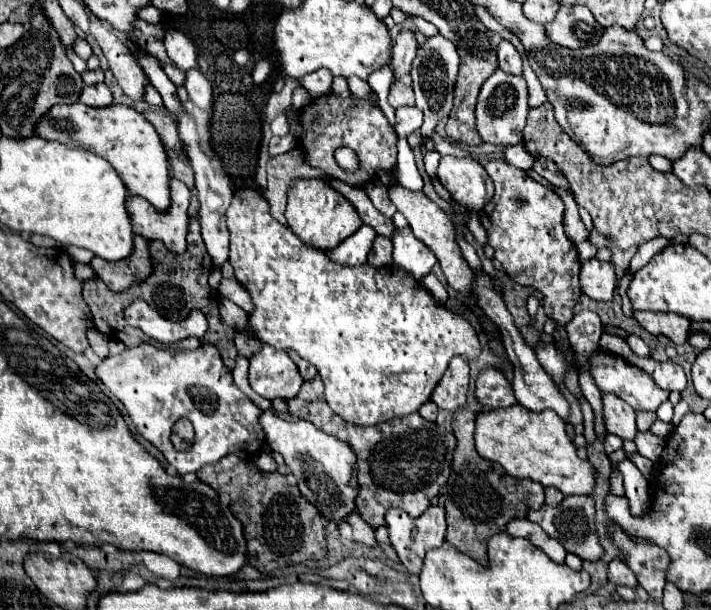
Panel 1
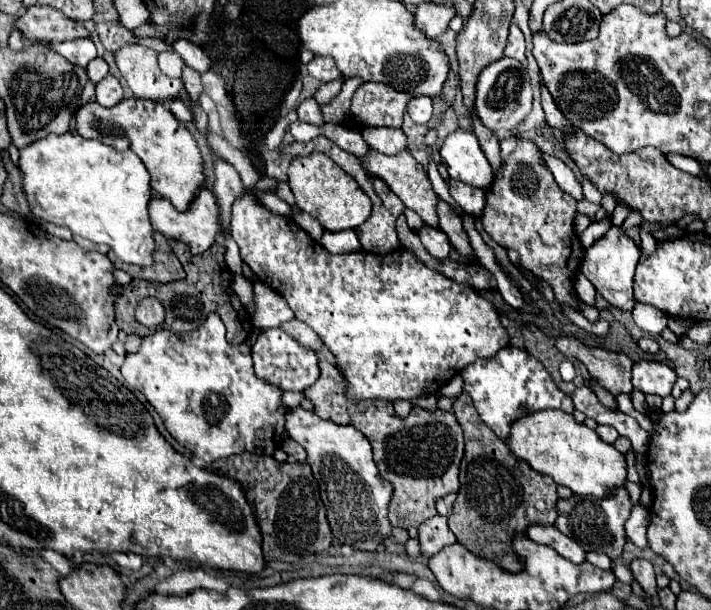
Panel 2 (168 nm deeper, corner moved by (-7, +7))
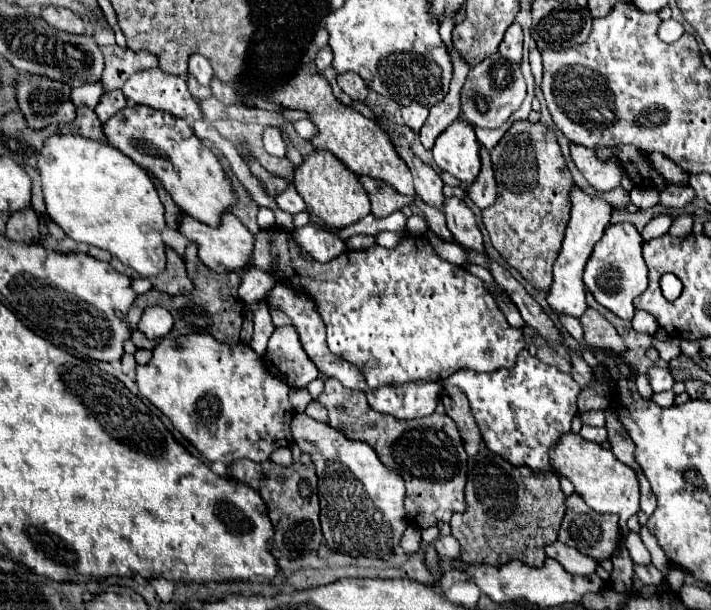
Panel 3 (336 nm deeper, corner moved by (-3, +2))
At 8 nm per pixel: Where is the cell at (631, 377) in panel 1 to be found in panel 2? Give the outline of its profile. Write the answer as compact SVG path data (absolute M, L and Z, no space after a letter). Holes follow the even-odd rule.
M649 360L637 362L631 368L631 376L633 388L641 390L643 394L657 394L657 396L669 396L677 380L673 368Z

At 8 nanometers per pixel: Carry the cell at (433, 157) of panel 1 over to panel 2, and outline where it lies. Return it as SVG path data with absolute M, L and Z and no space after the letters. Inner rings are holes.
M450 179L448 183L449 194L467 213L481 216L486 204L485 192L469 186L461 181Z

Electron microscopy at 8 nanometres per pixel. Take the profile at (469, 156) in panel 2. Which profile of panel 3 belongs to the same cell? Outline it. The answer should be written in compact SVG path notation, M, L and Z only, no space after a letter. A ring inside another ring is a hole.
M455 119L437 137L433 147L433 159L443 171L461 179L463 185L471 185L481 169L479 143L473 125Z

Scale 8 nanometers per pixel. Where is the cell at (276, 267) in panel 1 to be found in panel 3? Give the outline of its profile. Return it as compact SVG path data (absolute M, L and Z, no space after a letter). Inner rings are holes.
M281 227L273 231L261 229L255 235L255 241L253 267L273 273L271 263L277 263L285 281L297 289L305 289L315 299L319 315L327 325L329 349L357 365L371 389L381 385L403 385L409 381L445 381L459 369L511 369L517 355L527 347L523 329L515 329L507 323L493 295L485 289L485 283L465 271L465 267L451 265L437 257L425 235L411 235L409 239L409 233L405 233L395 249L373 245L365 251L345 251L329 263L305 259L293 235Z

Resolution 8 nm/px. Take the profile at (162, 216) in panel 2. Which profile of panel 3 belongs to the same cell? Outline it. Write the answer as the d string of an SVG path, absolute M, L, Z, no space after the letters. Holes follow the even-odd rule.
M225 213L219 227L209 227L205 223L195 221L189 215L183 215L181 225L179 225L179 233L199 245L201 261L217 273L225 273L225 271L243 273L245 267L251 267L251 253L255 247L255 237L233 213Z

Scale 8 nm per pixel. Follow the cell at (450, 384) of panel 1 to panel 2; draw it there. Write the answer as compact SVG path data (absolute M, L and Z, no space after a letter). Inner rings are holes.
M457 374L453 376L443 388L441 388L441 396L447 396L447 398L455 398L463 392L463 378Z

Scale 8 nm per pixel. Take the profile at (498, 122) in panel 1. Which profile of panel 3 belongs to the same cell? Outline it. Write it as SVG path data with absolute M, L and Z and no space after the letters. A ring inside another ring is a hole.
M495 53L493 57L485 57L479 61L479 65L471 67L461 89L461 111L471 125L495 129L503 125L515 109L521 107L525 93L525 79L519 65L507 61L501 53Z

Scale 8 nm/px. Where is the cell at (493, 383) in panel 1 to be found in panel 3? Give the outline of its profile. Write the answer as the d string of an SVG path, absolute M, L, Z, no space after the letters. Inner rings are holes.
M523 349L511 369L493 373L461 369L447 377L443 385L457 385L467 395L481 439L491 453L503 457L511 465L555 473L555 469L551 469L549 451L559 437L571 431L571 421L577 415L577 395L581 391L569 373L541 363Z

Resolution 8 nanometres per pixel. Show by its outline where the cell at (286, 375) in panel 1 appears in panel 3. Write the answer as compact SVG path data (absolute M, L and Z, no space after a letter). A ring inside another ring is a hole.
M293 325L275 329L269 337L267 355L263 361L275 377L283 379L293 389L305 389L307 383L319 377L315 363L311 363L307 353L301 349L299 335Z

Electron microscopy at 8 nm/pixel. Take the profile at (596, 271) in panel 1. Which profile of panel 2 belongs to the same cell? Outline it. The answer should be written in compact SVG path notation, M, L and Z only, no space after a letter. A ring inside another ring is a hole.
M625 206L615 208L611 230L601 240L597 240L591 248L587 248L587 254L581 262L581 272L585 274L585 278L595 286L595 290L611 306L617 306L621 310L631 310L635 304L635 300L633 300L633 274L635 274L635 266L641 256L641 250L635 246L635 242L631 238L627 238L619 228L629 212L631 210L627 210Z

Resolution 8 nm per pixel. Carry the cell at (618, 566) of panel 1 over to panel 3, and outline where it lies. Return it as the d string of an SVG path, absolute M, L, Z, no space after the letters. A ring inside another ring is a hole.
M635 565L635 575L645 583L645 585L661 585L663 583L663 573L655 565Z

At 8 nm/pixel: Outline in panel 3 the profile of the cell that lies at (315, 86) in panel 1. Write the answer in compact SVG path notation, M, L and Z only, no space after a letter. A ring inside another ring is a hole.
M325 45L323 49L317 51L317 55L315 55L315 63L317 63L319 73L323 73L323 71L331 65L331 61L333 61L333 53L331 53L331 47L329 47L329 45Z

